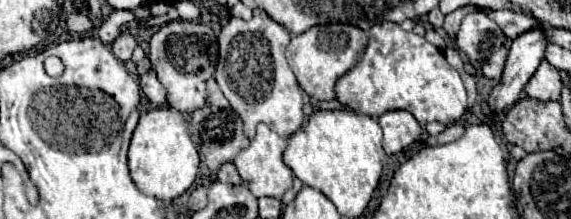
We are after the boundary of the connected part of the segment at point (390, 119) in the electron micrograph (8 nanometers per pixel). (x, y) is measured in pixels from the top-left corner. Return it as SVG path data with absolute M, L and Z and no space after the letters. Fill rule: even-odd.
M388 111L380 115L380 127L384 131L382 147L388 155L402 151L422 135L422 127L408 111Z

